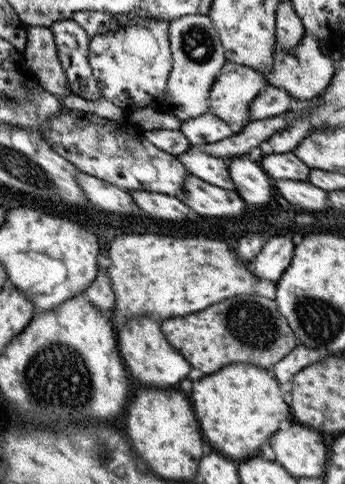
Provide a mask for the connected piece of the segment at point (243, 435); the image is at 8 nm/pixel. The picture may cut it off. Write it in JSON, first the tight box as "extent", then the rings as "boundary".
{"extent":[190,363,290,462],"boundary":[[[232,363],[196,379],[194,389],[190,391],[192,409],[204,439],[210,445],[214,443],[216,451],[235,462],[236,459],[258,455],[258,447],[290,415],[288,405],[282,401],[280,387],[268,371],[247,363]]]}

